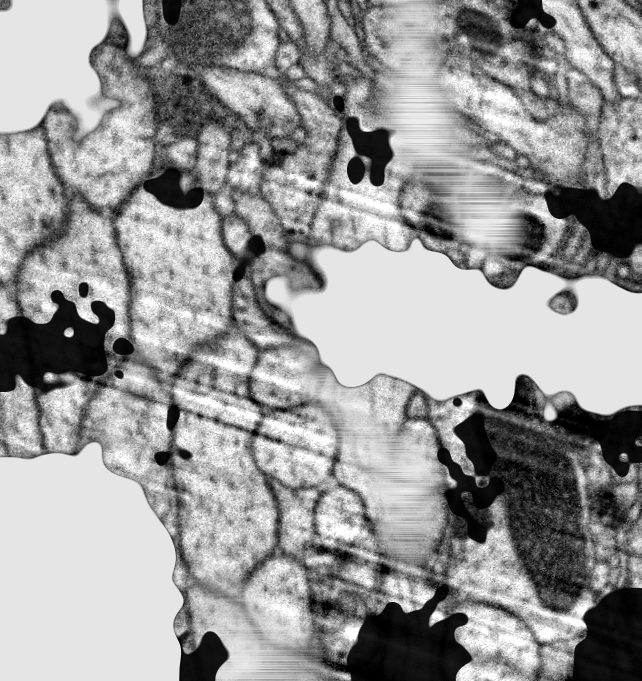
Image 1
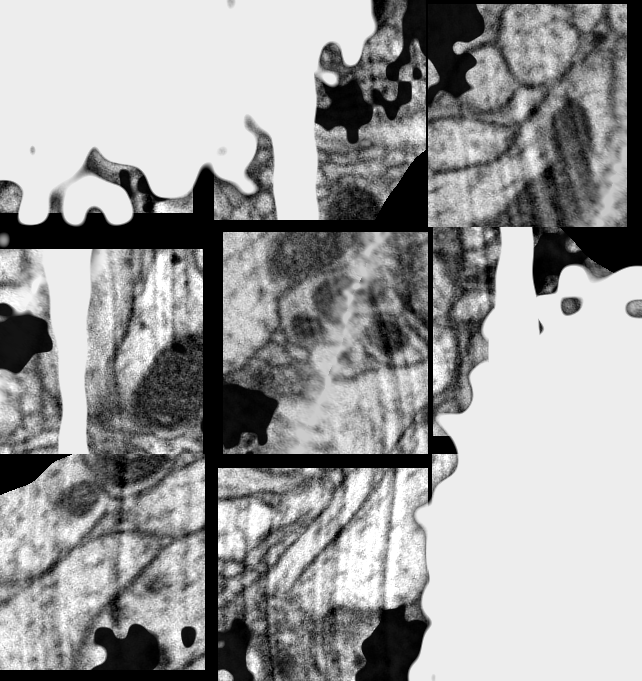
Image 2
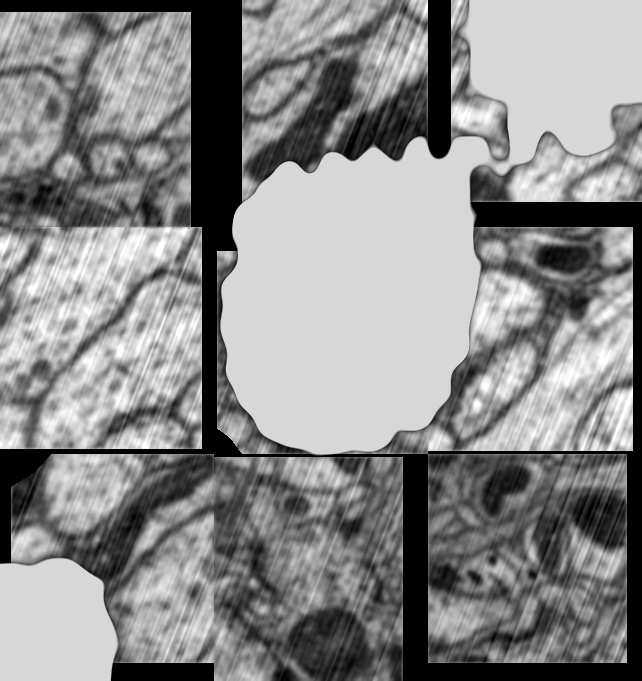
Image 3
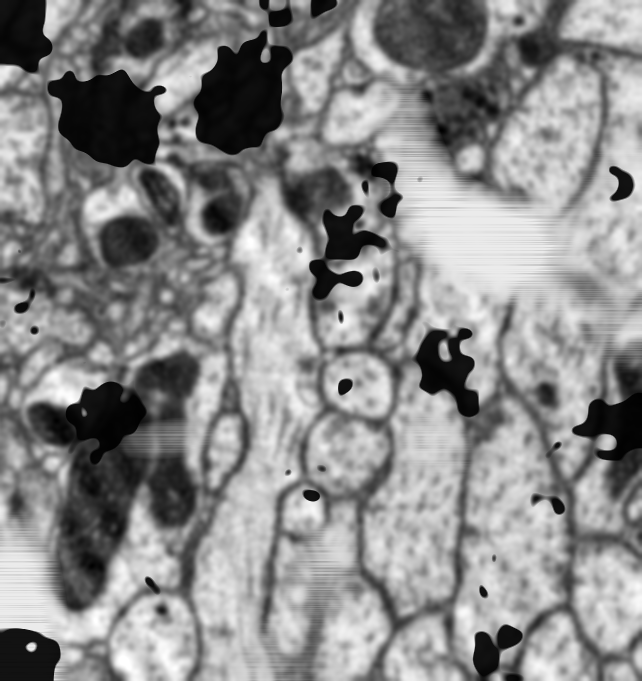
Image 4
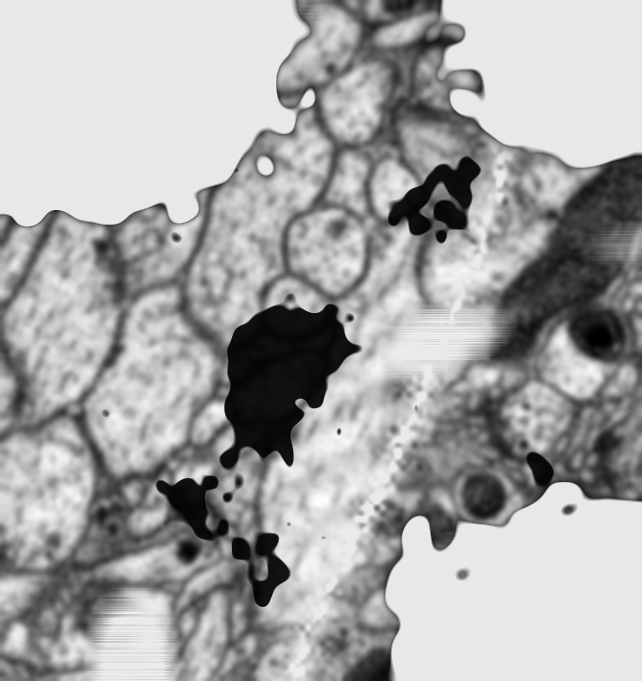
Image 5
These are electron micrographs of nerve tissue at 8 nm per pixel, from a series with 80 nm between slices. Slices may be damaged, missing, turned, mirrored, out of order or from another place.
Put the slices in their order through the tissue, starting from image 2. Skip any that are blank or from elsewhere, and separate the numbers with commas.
2, 5, 1, 4, 3

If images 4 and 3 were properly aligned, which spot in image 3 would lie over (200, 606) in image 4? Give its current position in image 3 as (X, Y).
(572, 432)

